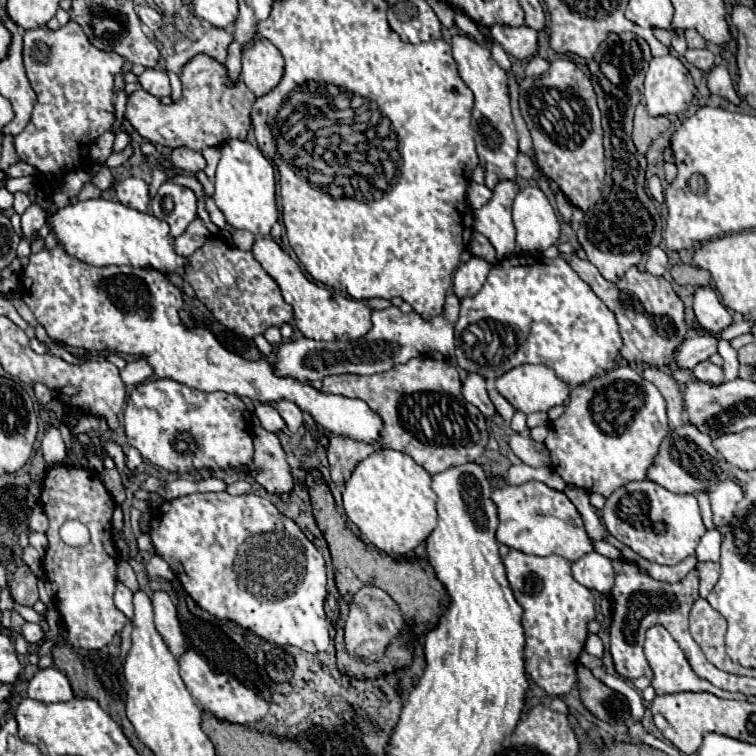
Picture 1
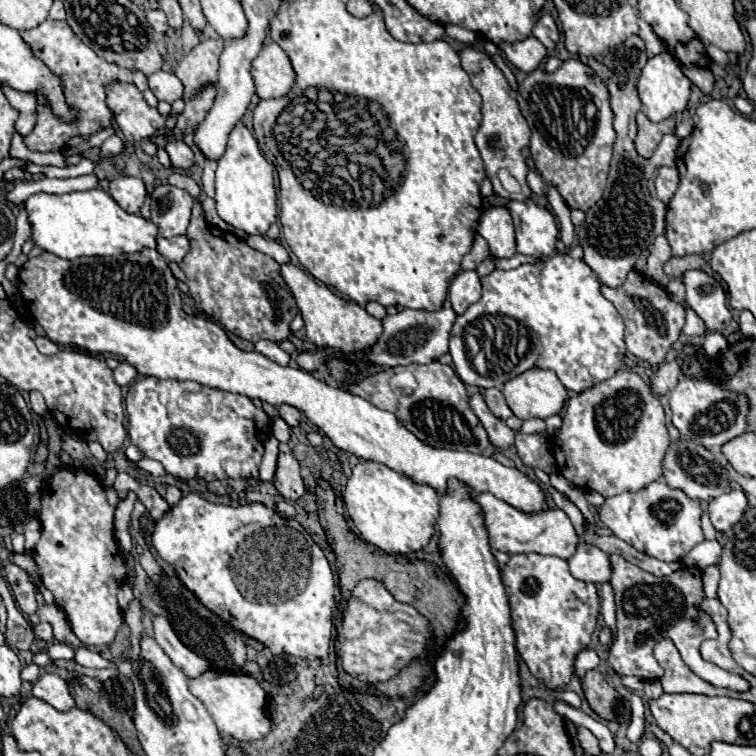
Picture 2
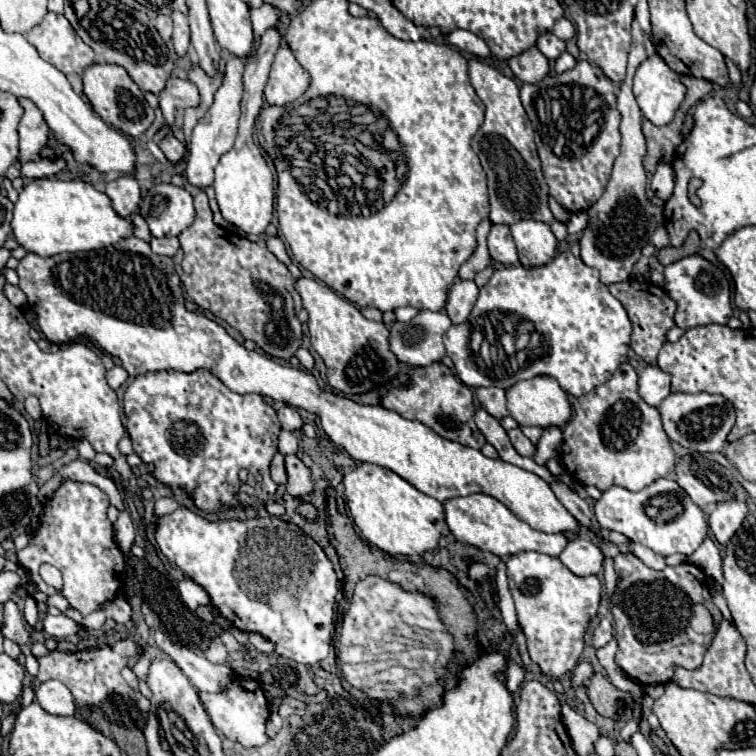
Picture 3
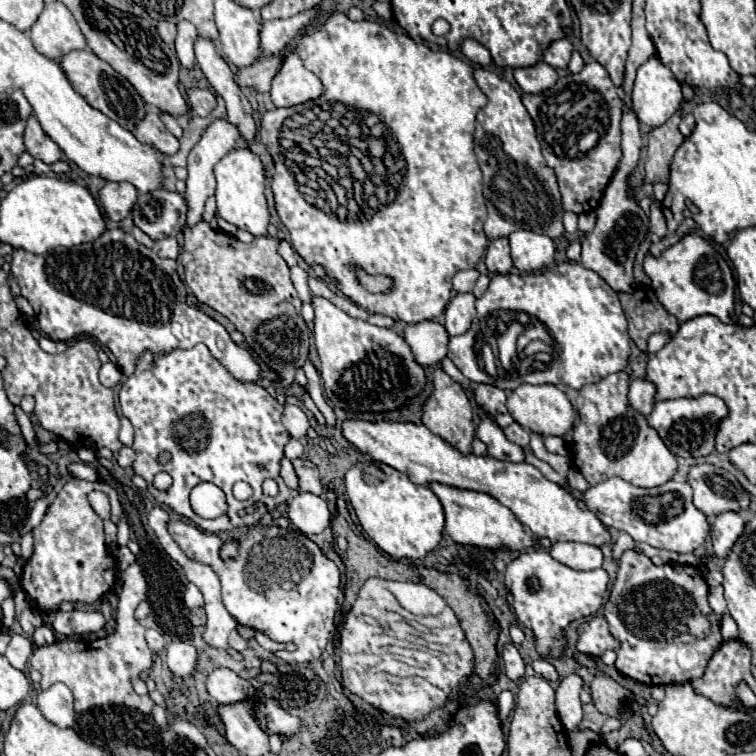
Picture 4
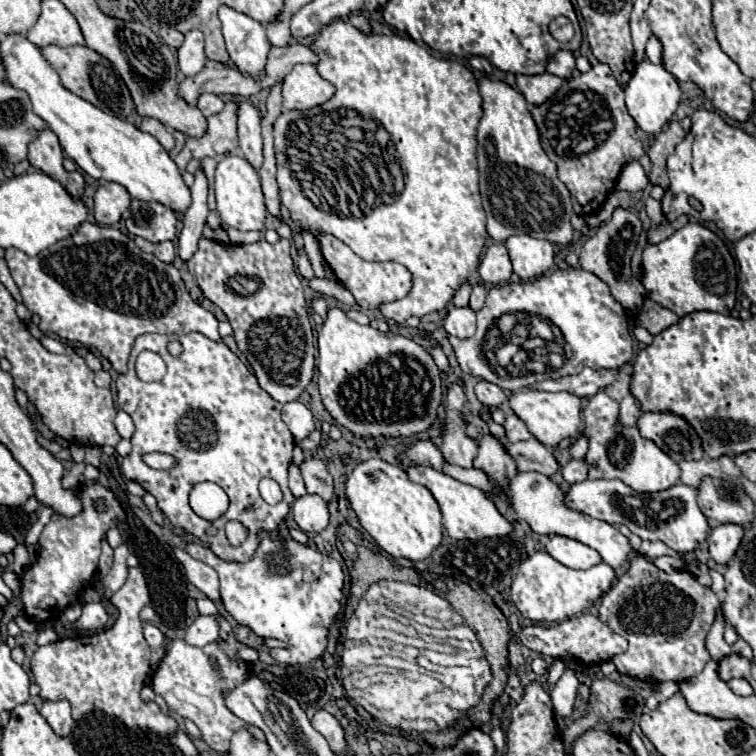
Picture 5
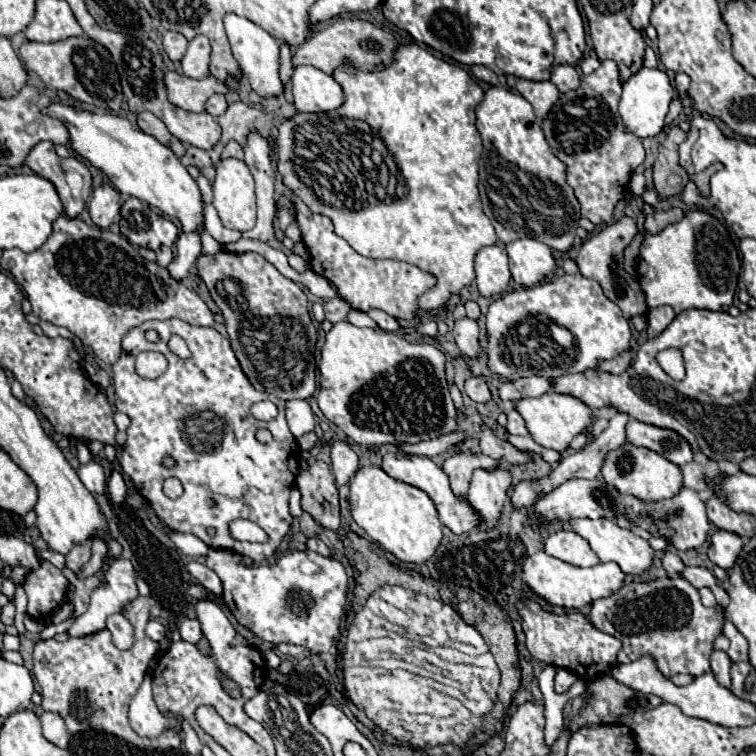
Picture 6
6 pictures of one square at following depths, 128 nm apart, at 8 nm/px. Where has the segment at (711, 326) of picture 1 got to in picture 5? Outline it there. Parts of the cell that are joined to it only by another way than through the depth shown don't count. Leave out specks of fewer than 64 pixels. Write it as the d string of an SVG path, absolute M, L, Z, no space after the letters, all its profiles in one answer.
M688 222L670 238L648 244L642 254L642 284L648 298L660 306L686 316L696 310L730 314L736 302L736 262L726 244L706 226Z

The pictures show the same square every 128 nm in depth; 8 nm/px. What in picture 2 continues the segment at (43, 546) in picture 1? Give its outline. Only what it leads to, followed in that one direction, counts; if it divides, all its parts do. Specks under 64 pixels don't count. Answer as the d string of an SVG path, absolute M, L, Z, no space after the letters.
M38 518L30 519L24 526L25 549L31 550L41 536L41 524Z

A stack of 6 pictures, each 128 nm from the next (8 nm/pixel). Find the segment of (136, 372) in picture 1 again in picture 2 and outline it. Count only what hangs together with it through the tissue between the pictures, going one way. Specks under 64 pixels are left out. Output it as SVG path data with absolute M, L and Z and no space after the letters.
M120 362L118 368L114 368L114 382L116 382L118 386L128 386L136 376L138 376L138 374L136 374L136 368L132 368L132 366L126 364L126 362Z

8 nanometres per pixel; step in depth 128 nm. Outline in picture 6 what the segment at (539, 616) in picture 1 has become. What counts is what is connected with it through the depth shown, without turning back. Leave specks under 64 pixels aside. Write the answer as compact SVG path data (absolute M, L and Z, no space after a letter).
M536 552L534 556L530 556L524 562L522 572L524 572L522 574L524 584L530 590L546 598L550 604L564 606L564 608L584 608L586 604L592 604L598 598L608 598L616 594L624 584L624 572L616 562L600 562L592 568L580 568L580 566L562 562L558 558L552 558L546 552Z

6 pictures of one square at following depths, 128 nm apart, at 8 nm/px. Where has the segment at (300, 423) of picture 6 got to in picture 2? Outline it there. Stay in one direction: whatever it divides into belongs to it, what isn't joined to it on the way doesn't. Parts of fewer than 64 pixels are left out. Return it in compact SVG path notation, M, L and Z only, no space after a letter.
M282 404L282 406L278 406L278 414L280 414L280 418L282 418L288 426L292 426L292 428L300 424L300 412L298 412L294 406Z

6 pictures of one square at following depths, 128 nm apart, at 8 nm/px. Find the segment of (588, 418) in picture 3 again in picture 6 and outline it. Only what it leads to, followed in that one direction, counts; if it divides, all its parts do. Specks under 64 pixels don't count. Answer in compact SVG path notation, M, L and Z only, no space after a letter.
M622 444L616 452L610 452L602 466L604 480L614 486L622 494L636 496L644 502L660 502L666 498L674 498L682 490L682 470L672 464L670 460L664 460L664 456L648 450L648 448L636 448L634 444Z

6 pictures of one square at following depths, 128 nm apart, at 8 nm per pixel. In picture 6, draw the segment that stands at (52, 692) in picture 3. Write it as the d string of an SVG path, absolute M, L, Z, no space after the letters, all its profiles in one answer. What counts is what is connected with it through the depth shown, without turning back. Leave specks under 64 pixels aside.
M44 712L40 716L40 724L42 724L42 734L48 742L52 742L58 748L68 748L68 732L64 728L64 720L60 720L60 716L56 716L54 712Z

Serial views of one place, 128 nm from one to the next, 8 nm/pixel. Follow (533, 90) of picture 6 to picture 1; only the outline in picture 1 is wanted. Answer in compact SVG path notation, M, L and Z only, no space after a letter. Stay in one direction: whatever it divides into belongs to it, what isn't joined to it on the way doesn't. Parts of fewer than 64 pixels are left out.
M496 24L490 34L508 54L518 60L530 60L538 52L538 32L528 26L504 28L502 24Z

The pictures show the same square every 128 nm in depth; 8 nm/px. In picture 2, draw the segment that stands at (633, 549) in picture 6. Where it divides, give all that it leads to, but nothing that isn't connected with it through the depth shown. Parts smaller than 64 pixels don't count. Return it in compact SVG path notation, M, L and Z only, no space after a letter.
M144 248L140 252L132 254L120 254L120 256L92 256L92 258L76 258L76 260L64 260L58 256L52 256L48 252L30 258L20 268L18 276L18 290L24 298L26 308L36 318L36 322L44 328L46 336L54 340L56 344L70 344L78 346L92 354L112 354L118 358L124 358L130 366L138 370L140 376L156 376L156 378L174 378L174 380L194 380L210 388L244 394L252 400L262 400L272 406L290 404L304 412L308 420L312 420L330 440L334 446L362 458L386 464L388 468L408 476L416 484L426 484L434 488L438 494L446 494L448 480L456 478L464 486L470 488L470 492L490 492L496 498L508 502L510 506L518 508L526 514L536 514L548 510L548 496L544 488L528 478L524 472L516 468L502 466L500 462L474 454L474 452L460 452L460 450L446 450L446 448L434 448L426 442L422 442L416 434L412 434L392 412L380 410L368 400L344 392L340 388L332 388L318 378L314 378L310 372L298 368L298 366L280 366L260 352L244 352L232 344L232 340L226 336L226 332L214 324L208 318L196 318L182 310L180 302L180 290L178 282L168 268L164 256L160 256L152 248Z

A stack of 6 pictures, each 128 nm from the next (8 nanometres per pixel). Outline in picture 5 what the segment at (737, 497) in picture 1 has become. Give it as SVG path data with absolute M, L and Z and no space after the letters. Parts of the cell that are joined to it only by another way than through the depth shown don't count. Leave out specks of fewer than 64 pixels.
M720 524L720 526L712 528L712 532L708 536L710 556L718 564L726 564L736 554L742 534L744 534L744 530L738 524Z

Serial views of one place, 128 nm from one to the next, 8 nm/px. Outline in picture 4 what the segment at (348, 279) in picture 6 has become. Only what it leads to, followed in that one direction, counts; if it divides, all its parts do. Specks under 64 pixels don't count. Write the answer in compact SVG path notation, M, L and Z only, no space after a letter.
M354 268L354 272L356 272L358 282L360 282L368 292L374 292L374 294L378 294L378 292L390 292L392 286L394 286L394 280L392 280L390 276L384 276L384 274L370 276L370 274L366 274L362 268Z

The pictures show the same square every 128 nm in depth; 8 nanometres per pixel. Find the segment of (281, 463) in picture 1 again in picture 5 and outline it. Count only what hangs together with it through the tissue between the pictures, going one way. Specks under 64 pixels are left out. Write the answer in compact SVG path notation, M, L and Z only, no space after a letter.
M308 458L300 466L308 494L318 494L326 502L334 498L334 482L326 464L318 458Z

